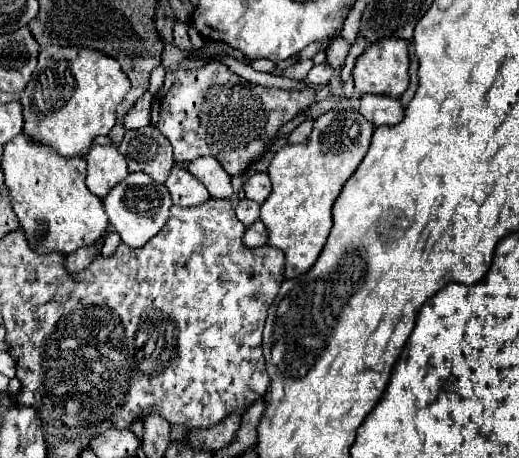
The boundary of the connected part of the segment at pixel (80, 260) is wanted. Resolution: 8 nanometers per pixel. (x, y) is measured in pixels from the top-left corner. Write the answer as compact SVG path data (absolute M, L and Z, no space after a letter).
M98 243L88 245L88 247L80 247L78 251L74 251L74 253L68 255L68 259L66 259L66 269L68 269L70 273L82 271L82 269L88 267L88 263L90 263L92 259L96 259L98 255L100 255L100 247L98 247Z

